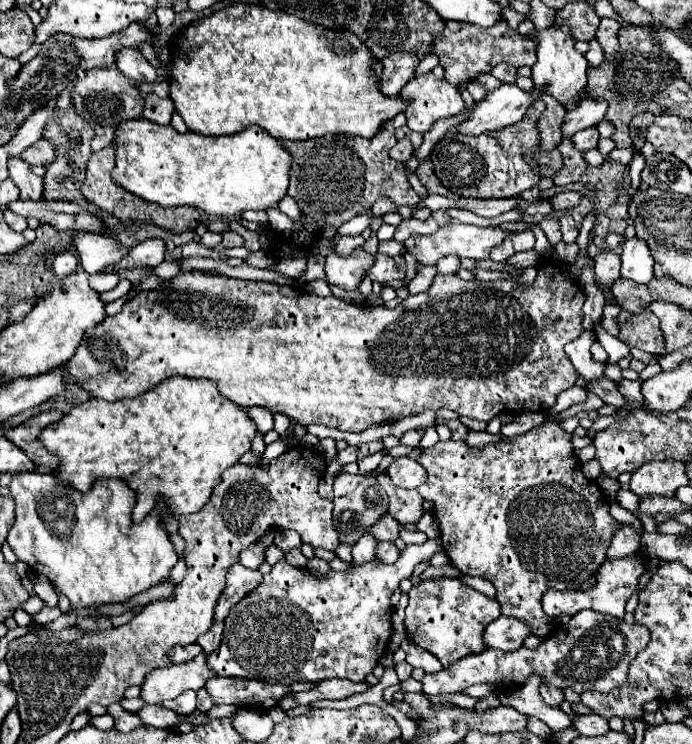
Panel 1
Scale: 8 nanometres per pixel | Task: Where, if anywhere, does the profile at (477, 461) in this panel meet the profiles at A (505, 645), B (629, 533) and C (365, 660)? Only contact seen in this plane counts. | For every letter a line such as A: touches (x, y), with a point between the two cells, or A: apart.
A: touches (520, 619)
B: touches (611, 542)
C: touches (441, 543)

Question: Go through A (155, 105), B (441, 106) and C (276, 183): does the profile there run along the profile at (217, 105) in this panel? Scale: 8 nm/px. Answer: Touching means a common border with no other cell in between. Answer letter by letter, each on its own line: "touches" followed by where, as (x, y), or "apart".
A: touches (172, 103)
B: touches (404, 102)
C: touches (237, 132)

